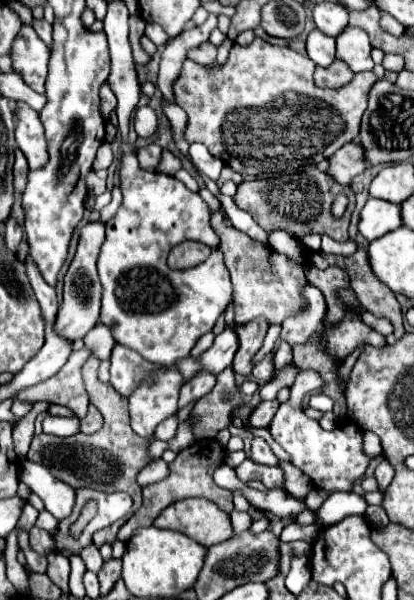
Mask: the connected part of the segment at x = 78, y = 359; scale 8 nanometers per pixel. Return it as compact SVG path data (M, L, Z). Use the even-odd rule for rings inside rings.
M83 347L75 355L69 357L65 367L53 375L51 379L37 383L33 387L27 387L19 391L19 401L23 403L37 403L37 401L55 401L57 405L69 407L77 417L87 415L87 391L83 387L83 377L81 377L81 367L83 363L93 355L91 349Z

